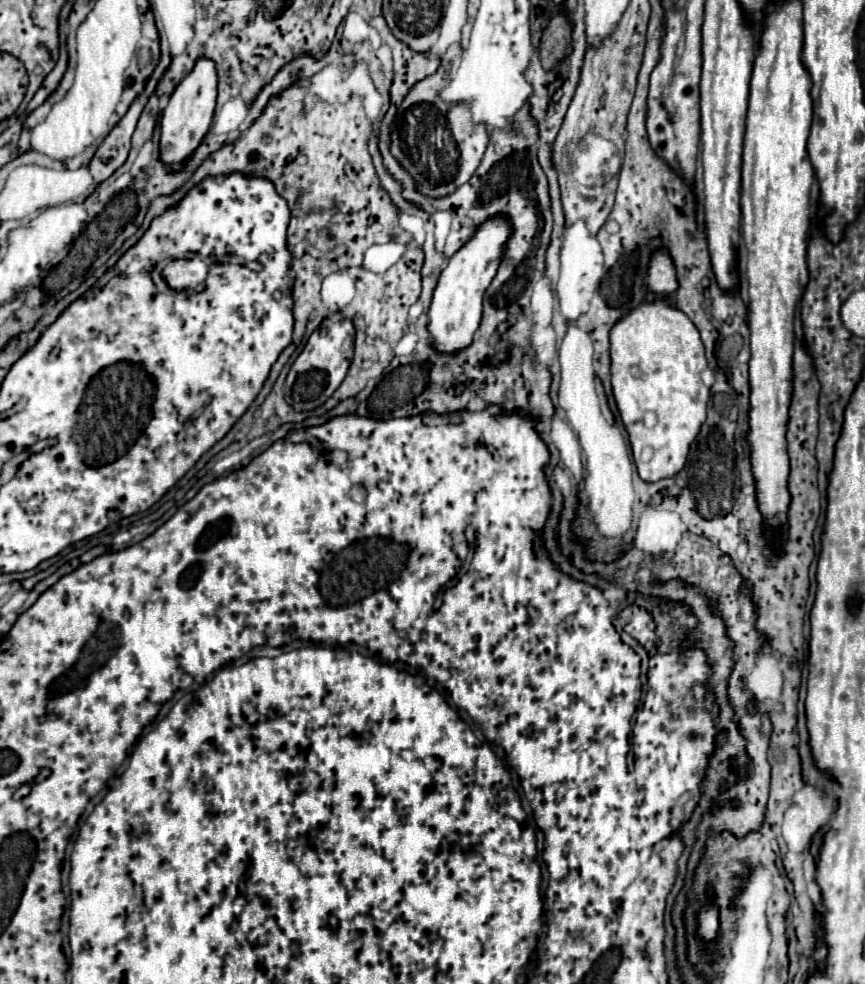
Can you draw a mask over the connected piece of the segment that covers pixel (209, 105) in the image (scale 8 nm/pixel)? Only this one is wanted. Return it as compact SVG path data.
M200 57L194 65L194 69L188 73L186 79L178 83L174 89L166 109L162 111L162 139L160 139L160 159L168 165L182 163L204 139L204 135L210 129L214 105L216 105L216 91L218 91L218 71L216 63L208 57Z

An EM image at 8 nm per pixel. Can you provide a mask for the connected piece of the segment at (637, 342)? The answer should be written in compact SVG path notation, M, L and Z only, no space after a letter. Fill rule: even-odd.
M664 251L652 255L646 283L658 299L628 313L610 331L612 391L630 435L632 457L640 477L658 481L676 475L684 467L690 443L706 419L710 389L702 383L702 373L708 365L700 333L682 311L666 303L666 295L676 291L676 271Z

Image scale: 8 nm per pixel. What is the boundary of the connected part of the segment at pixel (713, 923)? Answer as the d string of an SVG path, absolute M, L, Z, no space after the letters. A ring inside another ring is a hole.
M706 907L700 913L700 929L698 929L698 933L706 941L710 941L710 939L714 939L718 935L718 911L716 911L716 907Z

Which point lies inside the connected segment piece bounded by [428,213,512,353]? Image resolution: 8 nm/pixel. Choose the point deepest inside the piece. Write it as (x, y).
(455, 313)

